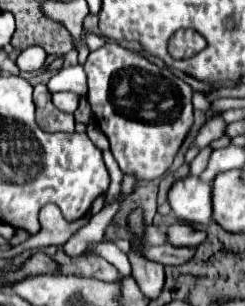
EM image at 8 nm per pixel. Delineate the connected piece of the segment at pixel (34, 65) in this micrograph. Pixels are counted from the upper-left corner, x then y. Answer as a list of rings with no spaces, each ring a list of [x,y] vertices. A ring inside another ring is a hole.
[[[28,47],[16,59],[16,65],[22,71],[40,71],[44,63],[46,63],[46,51],[42,51],[42,47]]]

